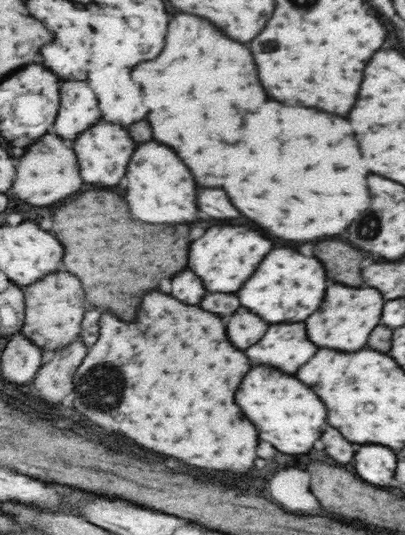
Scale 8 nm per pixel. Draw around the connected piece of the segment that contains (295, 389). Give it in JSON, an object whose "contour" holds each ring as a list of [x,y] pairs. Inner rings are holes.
{"contour":[[[252,367],[252,373],[248,373],[244,385],[240,385],[240,393],[236,393],[236,401],[240,401],[244,417],[260,429],[260,439],[286,455],[308,453],[312,443],[320,437],[322,425],[326,425],[326,409],[320,399],[300,381],[272,367]]]}

